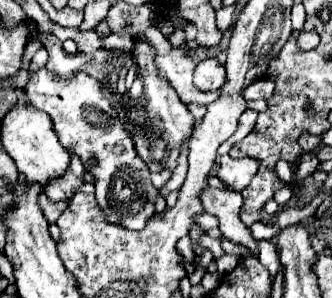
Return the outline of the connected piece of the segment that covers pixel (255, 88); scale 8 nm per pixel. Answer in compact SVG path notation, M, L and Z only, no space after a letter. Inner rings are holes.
M258 79L256 83L252 83L248 87L248 91L244 91L244 97L246 99L268 99L272 97L272 91L274 91L274 83L268 81L268 79Z

